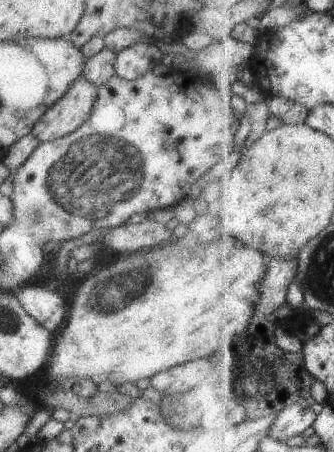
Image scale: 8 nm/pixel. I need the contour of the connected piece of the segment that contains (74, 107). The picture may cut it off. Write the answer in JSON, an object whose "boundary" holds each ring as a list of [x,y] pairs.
{"boundary":[[[81,75],[66,93],[51,105],[32,126],[31,134],[40,142],[49,142],[73,132],[85,119],[97,96],[97,89]]]}

